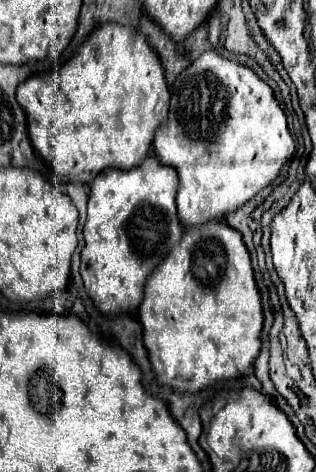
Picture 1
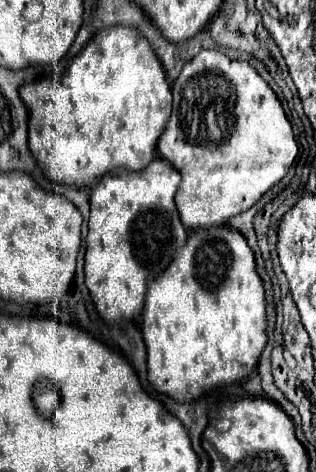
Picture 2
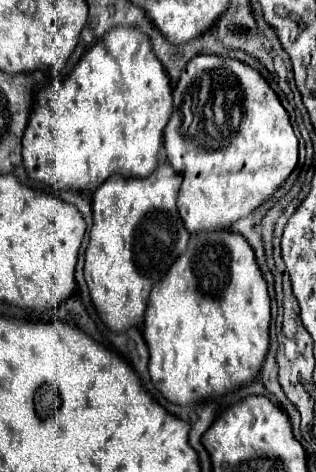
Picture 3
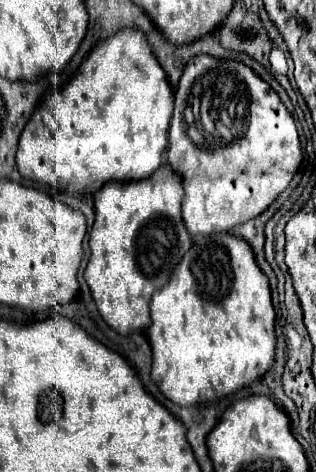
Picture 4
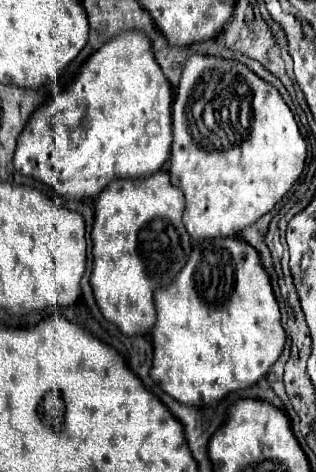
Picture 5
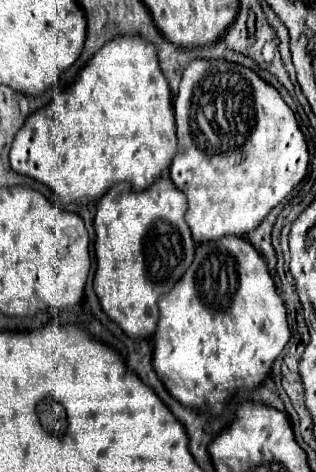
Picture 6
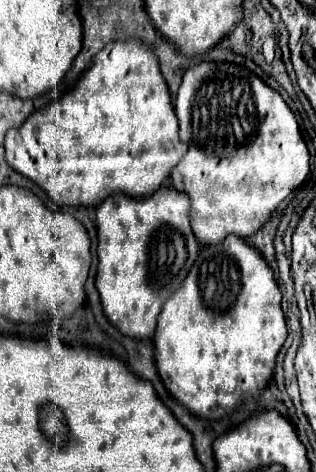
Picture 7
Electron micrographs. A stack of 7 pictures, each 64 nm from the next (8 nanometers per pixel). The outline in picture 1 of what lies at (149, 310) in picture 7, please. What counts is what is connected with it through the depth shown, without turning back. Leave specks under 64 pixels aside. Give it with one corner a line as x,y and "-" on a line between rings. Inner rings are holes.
144,158
130,170
106,168
92,180
88,218
82,230
86,246
80,252
80,276
86,294
102,314
136,310
144,280
168,254
168,248
178,244
182,226
176,216
176,192
176,170
162,166
156,158

